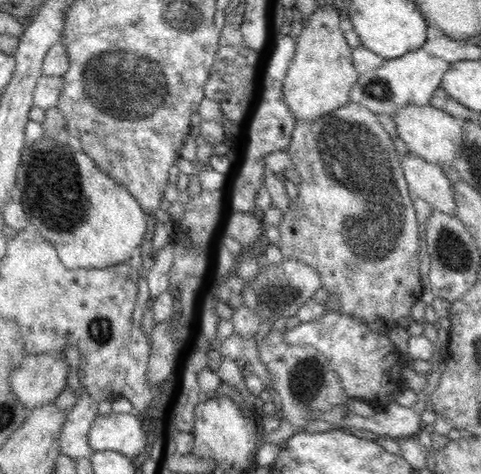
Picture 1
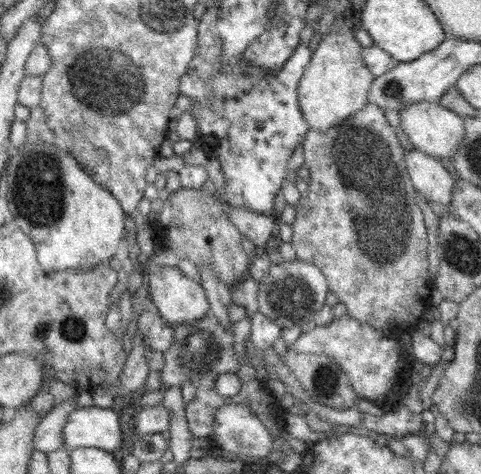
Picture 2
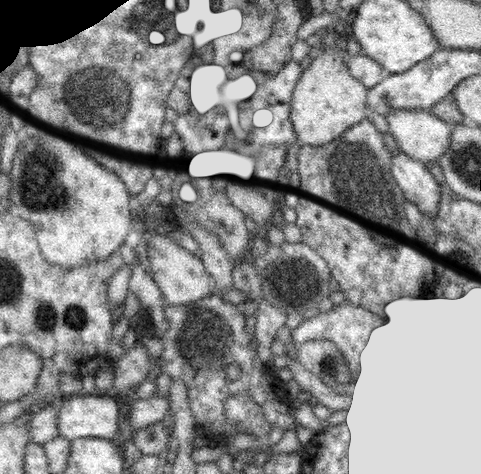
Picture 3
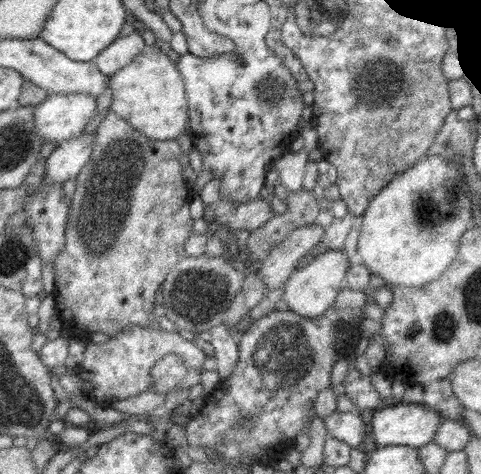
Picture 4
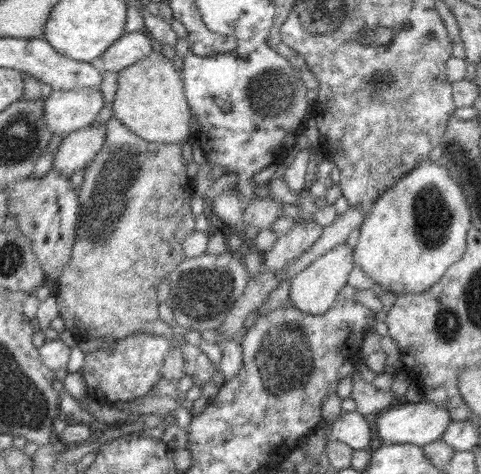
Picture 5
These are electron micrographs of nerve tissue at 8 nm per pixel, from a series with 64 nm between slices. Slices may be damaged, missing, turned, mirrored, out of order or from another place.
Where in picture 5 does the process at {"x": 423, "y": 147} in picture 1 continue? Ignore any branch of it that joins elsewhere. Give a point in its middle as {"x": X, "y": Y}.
{"x": 66, "y": 112}

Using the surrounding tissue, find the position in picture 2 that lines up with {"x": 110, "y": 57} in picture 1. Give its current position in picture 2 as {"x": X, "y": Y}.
{"x": 95, "y": 54}

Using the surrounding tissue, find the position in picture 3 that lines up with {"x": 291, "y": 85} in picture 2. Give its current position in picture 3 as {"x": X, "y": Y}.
{"x": 286, "y": 97}

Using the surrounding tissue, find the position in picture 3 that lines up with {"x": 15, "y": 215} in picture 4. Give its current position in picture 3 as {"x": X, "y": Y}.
{"x": 459, "y": 229}

